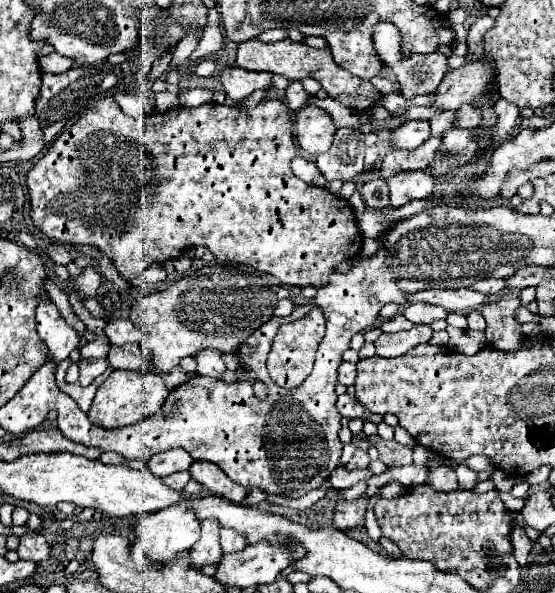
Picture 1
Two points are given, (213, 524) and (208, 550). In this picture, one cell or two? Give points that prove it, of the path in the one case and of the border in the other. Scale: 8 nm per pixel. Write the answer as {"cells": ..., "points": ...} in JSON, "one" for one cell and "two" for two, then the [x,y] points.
{"cells":"one","points":[[210,537]]}

